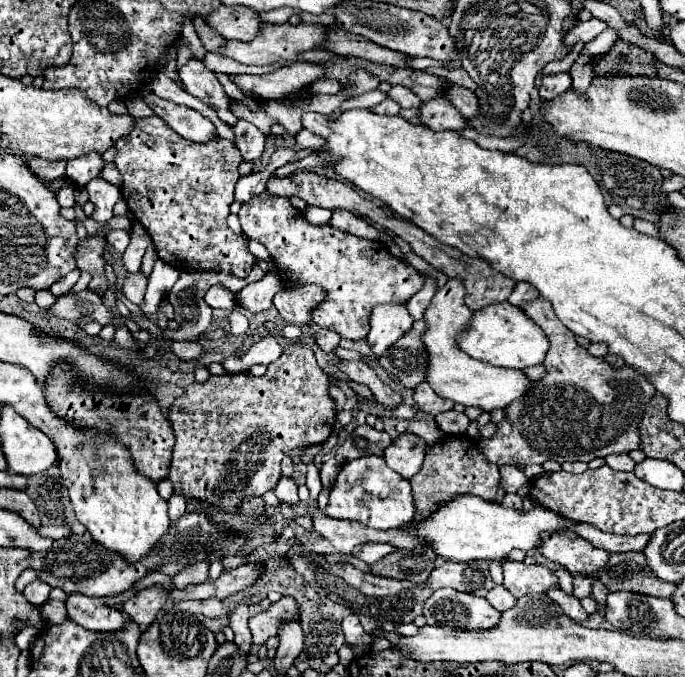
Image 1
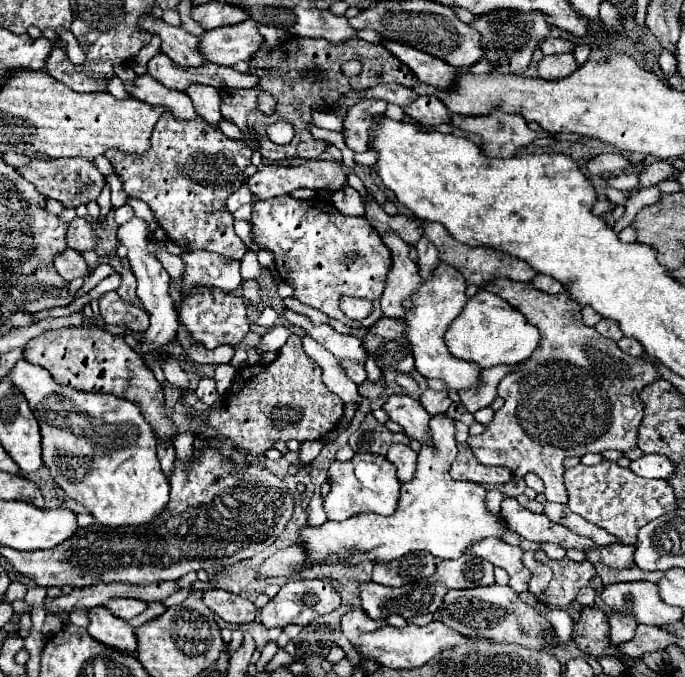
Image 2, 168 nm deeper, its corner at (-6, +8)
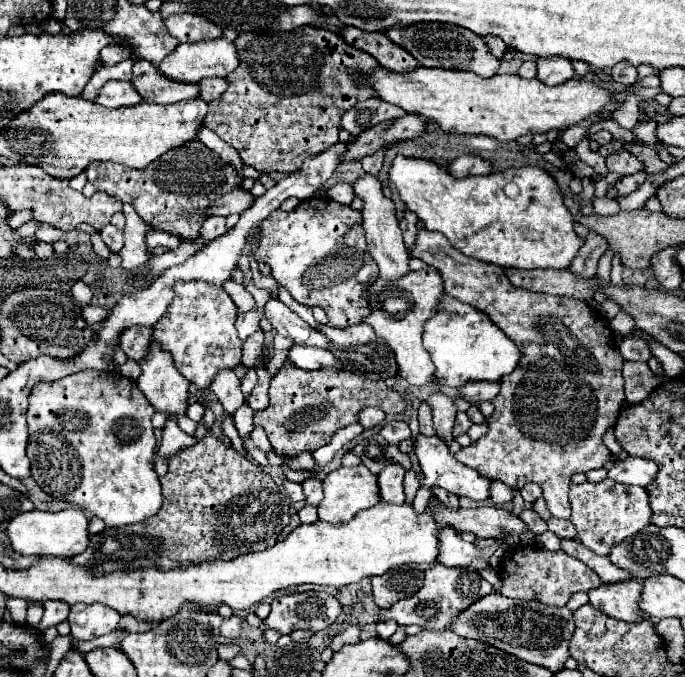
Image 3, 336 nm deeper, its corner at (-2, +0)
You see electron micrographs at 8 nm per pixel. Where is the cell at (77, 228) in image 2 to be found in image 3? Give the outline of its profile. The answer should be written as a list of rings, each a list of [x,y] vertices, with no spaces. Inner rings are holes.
[[[42,225],[36,233],[36,237],[44,243],[56,243],[56,241],[66,241],[66,231],[58,229],[58,227],[52,227],[52,225]]]

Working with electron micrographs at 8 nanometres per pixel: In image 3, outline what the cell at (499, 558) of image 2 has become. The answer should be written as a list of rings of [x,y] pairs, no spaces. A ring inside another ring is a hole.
[[[448,527],[442,535],[440,535],[440,563],[450,565],[450,567],[476,567],[486,569],[490,567],[488,559],[492,555],[492,551],[488,549],[480,549],[474,543],[464,541],[452,527]]]

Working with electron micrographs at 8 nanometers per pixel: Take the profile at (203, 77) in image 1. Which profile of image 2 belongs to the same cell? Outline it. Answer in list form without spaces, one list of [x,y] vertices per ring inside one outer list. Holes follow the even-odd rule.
[[[150,13],[138,19],[138,27],[142,27],[142,31],[148,31],[150,35],[158,35],[162,41],[160,51],[168,55],[176,65],[200,67],[204,63],[198,53],[198,37],[188,33],[184,27],[172,27],[162,19],[152,17]]]

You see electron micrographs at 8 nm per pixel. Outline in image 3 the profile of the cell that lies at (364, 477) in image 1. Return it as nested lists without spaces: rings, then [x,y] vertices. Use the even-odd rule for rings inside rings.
[[[364,465],[356,467],[338,467],[336,471],[330,471],[324,481],[324,499],[318,505],[318,517],[320,521],[328,521],[334,525],[348,523],[358,511],[370,509],[380,501],[380,487],[378,487],[378,477],[368,471]]]

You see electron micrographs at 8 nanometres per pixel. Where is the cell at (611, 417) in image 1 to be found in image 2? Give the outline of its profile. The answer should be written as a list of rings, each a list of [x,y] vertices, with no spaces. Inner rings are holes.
[[[494,279],[486,283],[484,289],[502,297],[516,311],[520,311],[526,321],[540,331],[540,343],[530,359],[522,361],[516,371],[508,373],[500,381],[498,395],[504,399],[504,407],[494,413],[494,419],[480,435],[468,437],[466,445],[486,467],[508,467],[516,477],[536,473],[546,485],[546,499],[568,505],[564,487],[564,459],[574,455],[582,457],[586,453],[602,453],[606,449],[626,453],[628,449],[636,447],[636,431],[644,415],[638,393],[642,387],[658,379],[658,371],[642,357],[630,357],[620,351],[616,341],[602,337],[594,327],[586,327],[582,321],[580,303],[572,303],[568,293],[550,295],[536,289],[532,283],[518,283],[510,279]]]

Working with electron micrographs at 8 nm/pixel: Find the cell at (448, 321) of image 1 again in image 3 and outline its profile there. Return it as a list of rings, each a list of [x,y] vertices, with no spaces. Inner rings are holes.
[[[426,267],[420,271],[412,271],[404,279],[398,279],[398,281],[376,279],[368,287],[368,293],[370,293],[372,315],[368,315],[366,323],[396,353],[398,373],[410,385],[416,385],[416,387],[424,387],[424,385],[434,383],[436,381],[434,363],[430,361],[428,351],[422,349],[422,333],[424,333],[424,323],[432,315],[436,315],[440,299],[444,295],[444,281],[442,281],[442,275],[438,273],[438,269]]]

